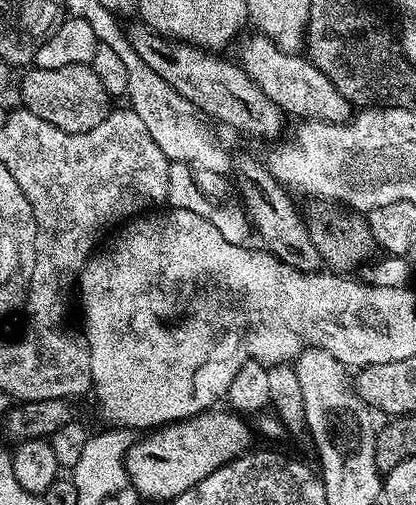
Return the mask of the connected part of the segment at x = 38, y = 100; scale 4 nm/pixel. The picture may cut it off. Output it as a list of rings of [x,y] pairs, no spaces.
[[[69,64],[66,68],[35,66],[27,72],[17,82],[17,90],[19,86],[19,94],[23,97],[22,109],[33,112],[33,116],[41,116],[41,120],[61,128],[61,132],[89,132],[97,128],[97,124],[101,124],[101,120],[105,120],[113,109],[112,95],[107,93],[105,84],[101,84],[97,72],[93,72],[90,65]]]

